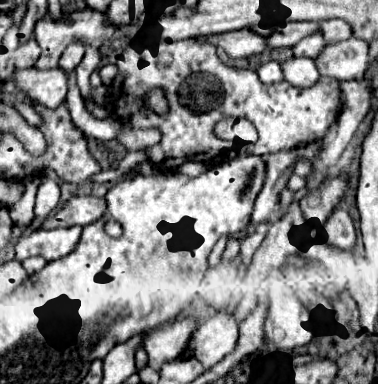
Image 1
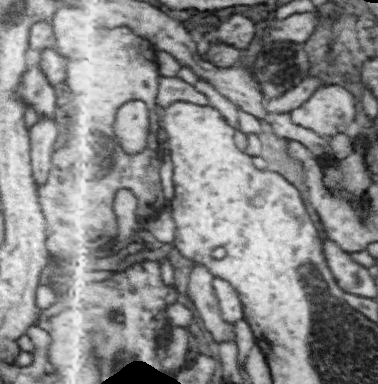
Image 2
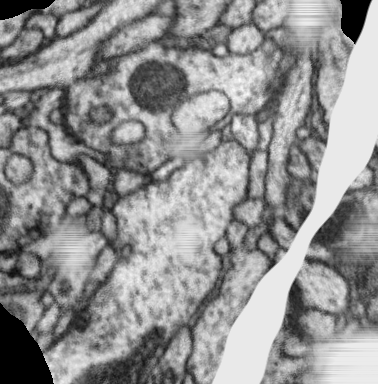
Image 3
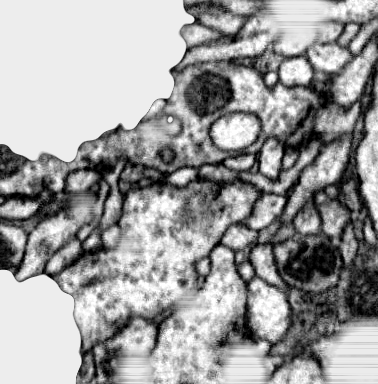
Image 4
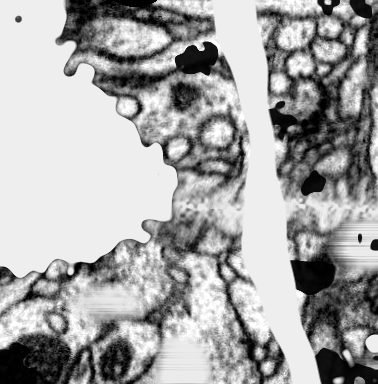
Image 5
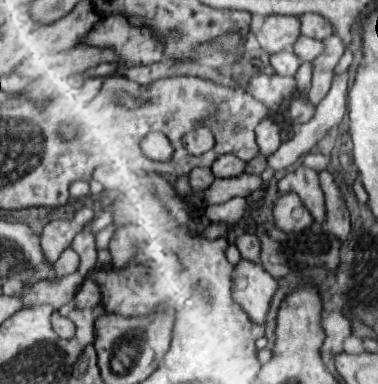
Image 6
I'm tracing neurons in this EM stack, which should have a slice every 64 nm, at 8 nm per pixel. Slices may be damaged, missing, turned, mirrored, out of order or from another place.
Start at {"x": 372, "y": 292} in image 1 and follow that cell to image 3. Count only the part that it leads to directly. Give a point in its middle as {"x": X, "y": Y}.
{"x": 373, "y": 201}

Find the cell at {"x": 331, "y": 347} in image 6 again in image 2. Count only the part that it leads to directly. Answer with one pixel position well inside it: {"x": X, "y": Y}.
{"x": 377, "y": 74}

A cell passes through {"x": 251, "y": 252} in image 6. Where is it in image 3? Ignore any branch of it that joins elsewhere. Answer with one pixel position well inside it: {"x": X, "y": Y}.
{"x": 286, "y": 236}

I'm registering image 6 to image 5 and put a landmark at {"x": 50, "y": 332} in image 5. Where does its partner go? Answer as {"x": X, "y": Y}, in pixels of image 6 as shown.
{"x": 57, "y": 333}

